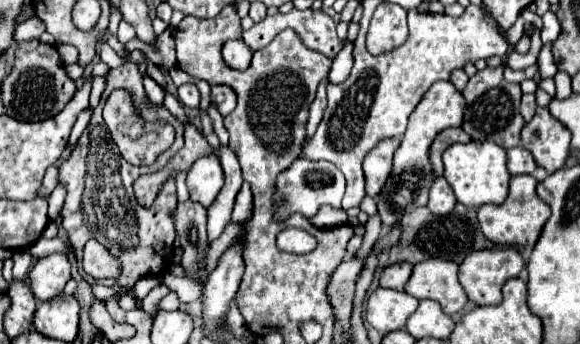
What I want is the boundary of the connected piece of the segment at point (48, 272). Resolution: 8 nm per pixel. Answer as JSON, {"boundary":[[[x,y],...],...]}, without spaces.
{"boundary":[[[52,254],[40,258],[28,274],[30,288],[34,296],[44,302],[62,294],[66,282],[70,280],[70,260],[66,254]]]}

